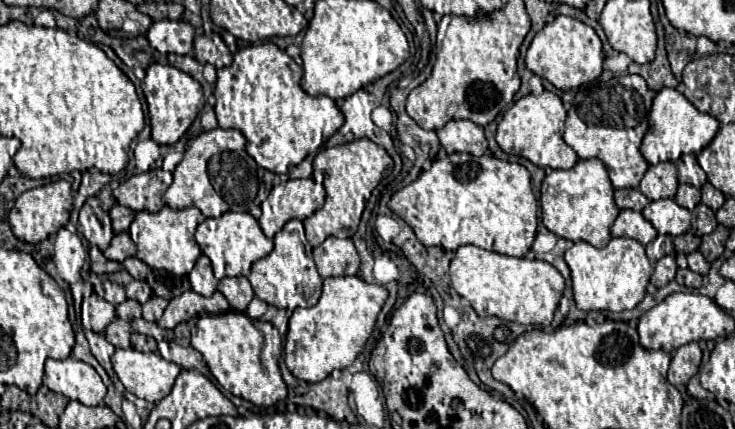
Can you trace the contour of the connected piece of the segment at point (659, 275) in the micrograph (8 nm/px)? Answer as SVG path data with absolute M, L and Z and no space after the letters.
M666 255L662 257L656 267L654 267L654 273L652 273L652 285L656 289L664 287L666 283L670 283L674 277L676 277L676 271L678 271L678 265L676 265L676 259L672 255Z

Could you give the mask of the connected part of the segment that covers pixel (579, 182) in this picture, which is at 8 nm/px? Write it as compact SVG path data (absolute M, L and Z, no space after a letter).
M600 159L578 161L572 169L552 169L542 181L542 223L554 235L568 241L586 241L598 249L606 247L610 237L610 227L616 221L620 209L614 203L614 187L608 171Z

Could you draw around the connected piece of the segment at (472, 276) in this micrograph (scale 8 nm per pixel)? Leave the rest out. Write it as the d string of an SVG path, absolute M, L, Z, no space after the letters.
M464 245L456 251L450 263L450 281L454 291L464 297L480 317L494 315L502 321L522 325L550 325L564 291L564 279L550 263L506 257L474 245Z

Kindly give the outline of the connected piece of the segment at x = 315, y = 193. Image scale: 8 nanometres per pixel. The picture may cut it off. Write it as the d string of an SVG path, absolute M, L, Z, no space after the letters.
M314 169L312 175L308 178L290 179L290 181L284 181L284 183L276 185L276 187L270 191L268 199L261 204L262 214L260 219L258 219L258 223L260 223L260 227L262 227L262 231L264 231L264 235L266 235L266 237L274 237L290 219L293 219L291 221L300 221L298 233L300 233L300 239L304 244L304 251L311 256L313 248L306 239L304 226L301 221L304 221L306 217L310 217L316 209L320 209L320 207L324 205L326 191L324 191L323 178L323 173Z

